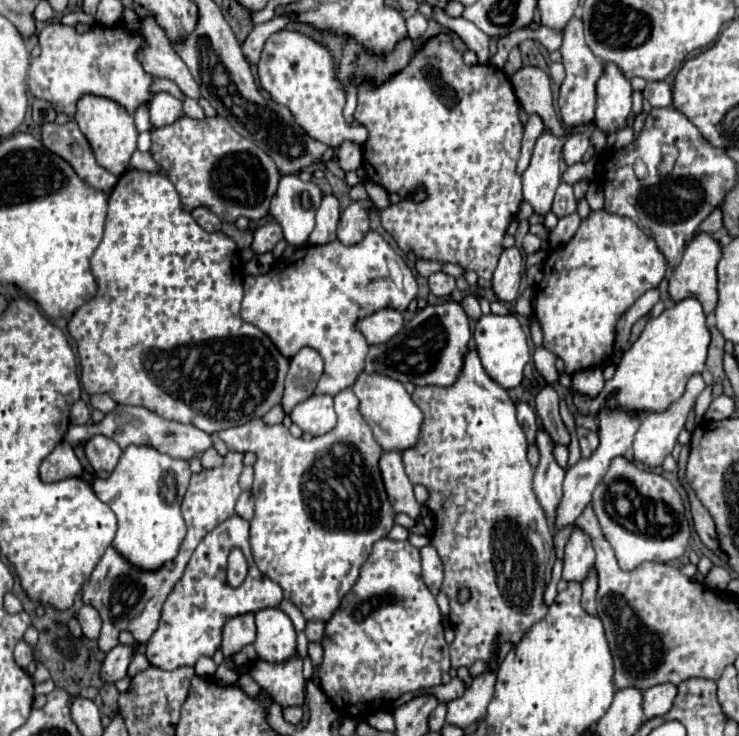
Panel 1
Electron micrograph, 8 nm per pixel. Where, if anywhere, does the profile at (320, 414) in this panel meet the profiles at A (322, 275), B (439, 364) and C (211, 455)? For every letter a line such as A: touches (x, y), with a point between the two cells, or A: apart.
A: touches (324, 393)
B: apart
C: apart

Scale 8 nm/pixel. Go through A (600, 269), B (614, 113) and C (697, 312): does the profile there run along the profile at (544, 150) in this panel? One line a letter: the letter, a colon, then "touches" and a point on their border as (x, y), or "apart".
A: apart
B: apart
C: apart

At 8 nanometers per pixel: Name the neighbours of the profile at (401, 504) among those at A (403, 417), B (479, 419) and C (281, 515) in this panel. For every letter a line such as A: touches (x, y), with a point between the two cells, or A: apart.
A: touches (393, 451)
B: touches (405, 471)
C: touches (383, 484)

